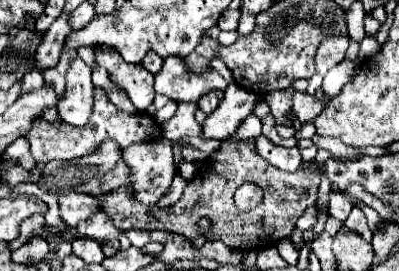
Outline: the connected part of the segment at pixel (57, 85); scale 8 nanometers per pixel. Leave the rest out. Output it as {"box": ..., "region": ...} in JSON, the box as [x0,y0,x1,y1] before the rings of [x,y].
{"box":[43,51,77,97],"region":[[[69,51],[69,53],[61,53],[59,63],[53,69],[49,69],[49,73],[43,73],[45,83],[53,85],[55,93],[58,97],[62,97],[65,92],[67,65],[71,61],[71,57],[77,57],[77,51]]]}

